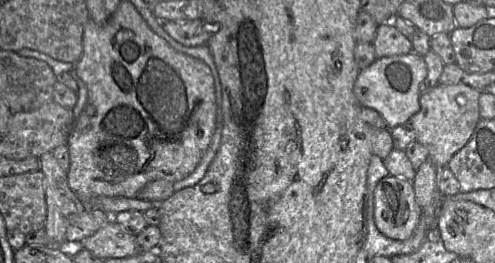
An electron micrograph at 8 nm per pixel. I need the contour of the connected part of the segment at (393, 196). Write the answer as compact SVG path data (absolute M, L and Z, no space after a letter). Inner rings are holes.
M388 175L377 182L374 221L384 236L397 241L409 239L421 215L411 181Z

